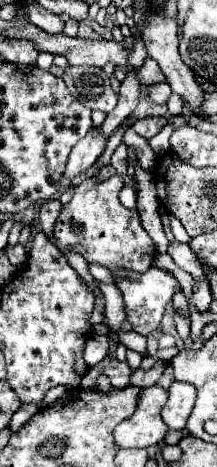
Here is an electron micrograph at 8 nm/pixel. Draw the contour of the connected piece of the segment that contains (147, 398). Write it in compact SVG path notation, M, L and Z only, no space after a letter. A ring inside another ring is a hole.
M154 384L150 388L142 388L134 414L114 428L116 444L120 448L148 448L160 444L168 432L160 418L160 410L166 400L168 392L162 386Z

